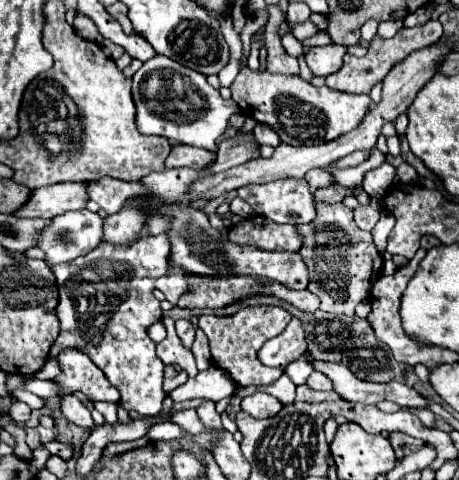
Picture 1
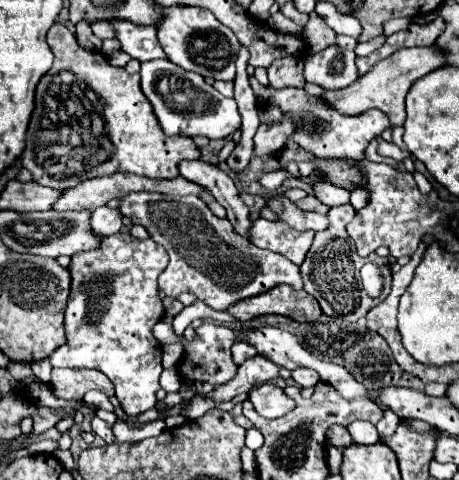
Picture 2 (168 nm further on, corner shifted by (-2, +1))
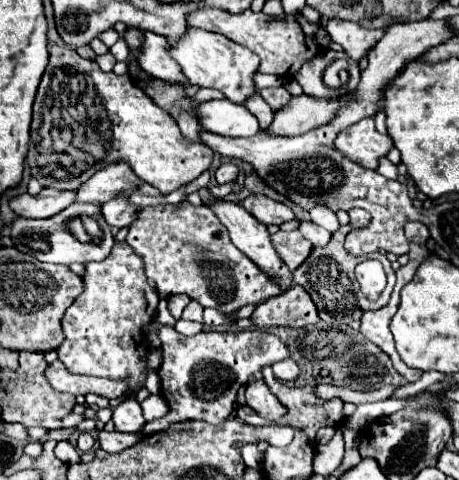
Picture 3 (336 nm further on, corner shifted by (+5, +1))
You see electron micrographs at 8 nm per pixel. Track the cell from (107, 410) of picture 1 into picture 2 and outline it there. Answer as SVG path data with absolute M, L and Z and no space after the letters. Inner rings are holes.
M88 391L88 393L84 395L84 401L86 401L86 403L90 403L90 405L94 405L96 409L114 411L114 407L112 407L110 399L108 399L108 397L106 397L102 391Z

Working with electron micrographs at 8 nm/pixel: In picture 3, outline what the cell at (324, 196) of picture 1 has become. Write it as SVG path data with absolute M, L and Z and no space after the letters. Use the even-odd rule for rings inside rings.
M249 195L243 199L241 205L263 225L281 225L285 221L295 219L293 211L287 205L277 203L263 195Z

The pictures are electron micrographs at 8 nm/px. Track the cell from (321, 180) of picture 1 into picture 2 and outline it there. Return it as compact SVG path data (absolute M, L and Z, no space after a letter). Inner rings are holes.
M316 181L312 189L314 189L314 195L316 195L322 203L326 203L326 205L330 205L330 207L350 203L350 191L348 191L348 189L340 189L340 187L336 187L336 185L328 183L328 181Z

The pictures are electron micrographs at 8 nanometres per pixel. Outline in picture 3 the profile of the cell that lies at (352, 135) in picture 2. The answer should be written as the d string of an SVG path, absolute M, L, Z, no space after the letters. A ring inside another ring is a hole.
M361 119L347 131L339 133L335 147L351 161L359 163L365 169L377 169L379 159L389 153L393 141L389 135L381 135L375 129L373 119Z

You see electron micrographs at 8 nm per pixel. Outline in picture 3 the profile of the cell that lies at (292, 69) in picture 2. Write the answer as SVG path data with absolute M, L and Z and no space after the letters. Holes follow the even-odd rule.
M285 87L261 89L259 93L261 93L261 97L271 105L271 109L273 109L273 111L279 111L279 109L281 109L283 105L287 105L287 103L289 103L289 99L291 99L291 95L287 93L287 89L285 89Z

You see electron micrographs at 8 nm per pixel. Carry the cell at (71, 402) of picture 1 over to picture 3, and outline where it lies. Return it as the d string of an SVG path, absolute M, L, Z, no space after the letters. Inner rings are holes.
M105 429L99 431L99 445L103 451L107 453L121 453L133 445L137 445L141 441L141 435L131 435L131 433L119 433L119 431L111 431L107 433Z

